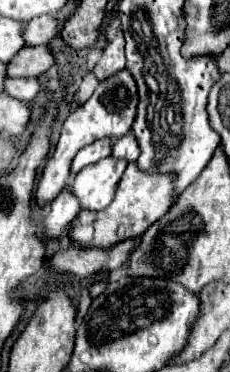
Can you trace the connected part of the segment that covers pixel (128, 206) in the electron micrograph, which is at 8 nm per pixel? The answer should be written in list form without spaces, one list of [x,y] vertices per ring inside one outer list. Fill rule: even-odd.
[[[130,162],[120,184],[116,190],[116,196],[112,204],[100,212],[82,210],[78,220],[72,224],[70,238],[86,248],[112,248],[114,244],[138,238],[150,224],[154,224],[158,218],[162,218],[168,208],[178,200],[178,192],[174,192],[174,176],[172,174],[160,174],[160,172],[142,172],[136,162]]]

